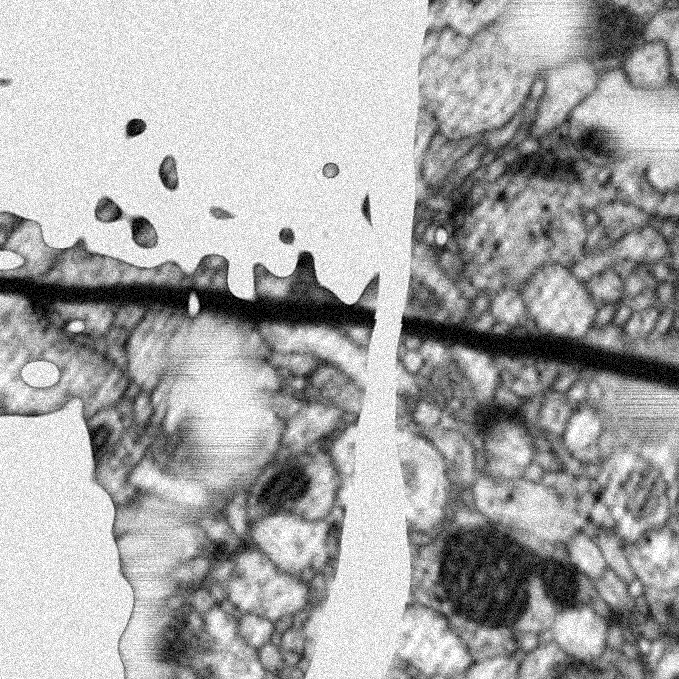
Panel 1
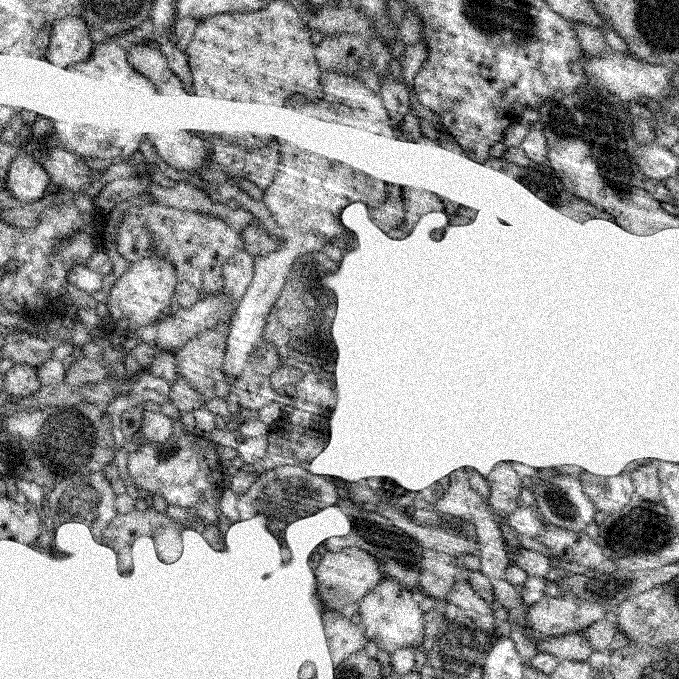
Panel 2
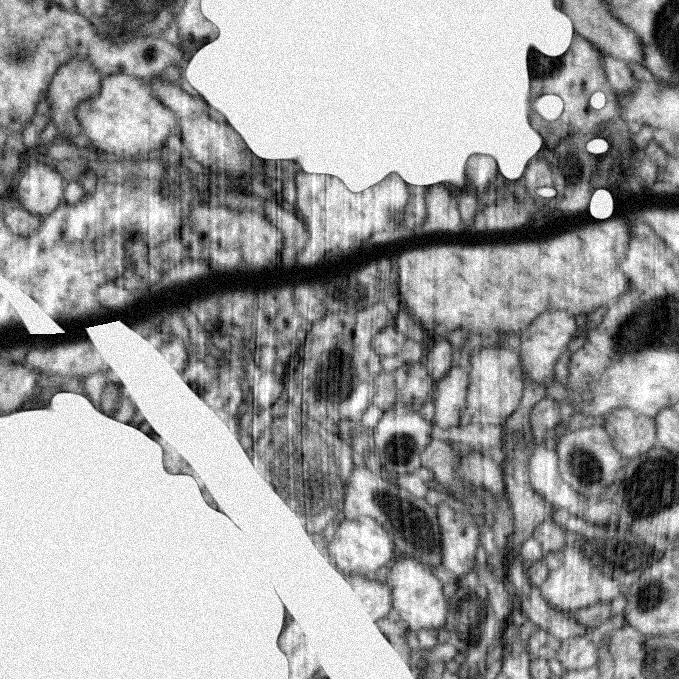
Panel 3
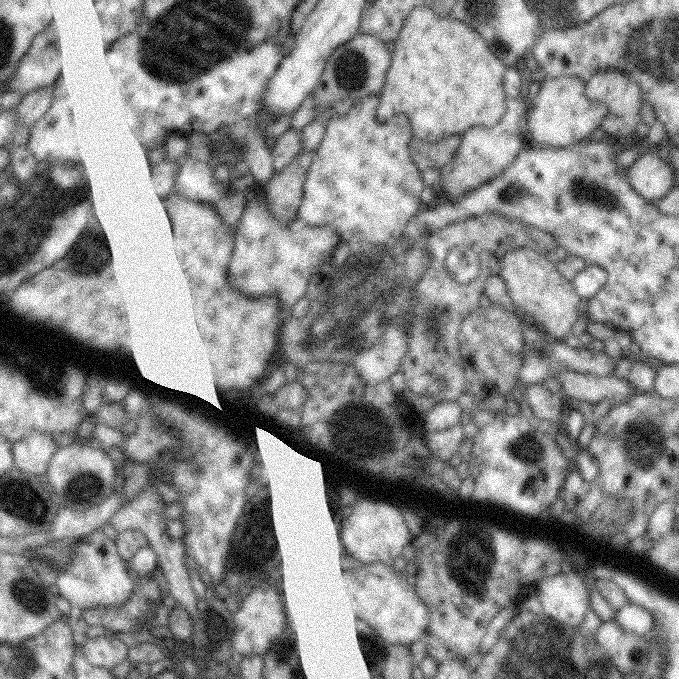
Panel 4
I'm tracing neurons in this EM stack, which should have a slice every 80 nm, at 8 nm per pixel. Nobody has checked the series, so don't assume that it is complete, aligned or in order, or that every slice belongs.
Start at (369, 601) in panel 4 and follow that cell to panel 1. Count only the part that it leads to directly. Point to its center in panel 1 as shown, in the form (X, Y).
(420, 636)

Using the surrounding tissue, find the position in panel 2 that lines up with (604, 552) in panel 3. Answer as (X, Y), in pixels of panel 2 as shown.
(595, 581)

